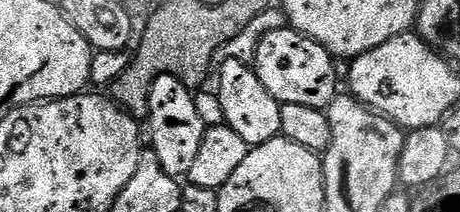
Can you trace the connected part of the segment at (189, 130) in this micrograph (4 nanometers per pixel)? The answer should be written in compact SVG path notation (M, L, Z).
M174 75L156 77L150 94L150 113L148 124L151 135L148 138L149 150L156 153L164 173L175 177L189 176L196 152L200 149L200 141L204 141L206 126L200 121L200 113L196 109L195 92L185 87Z

